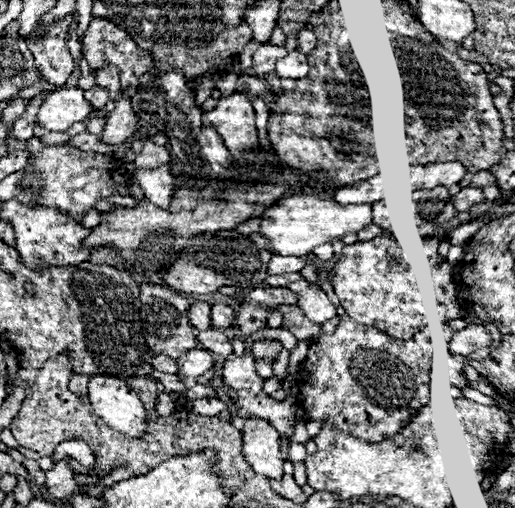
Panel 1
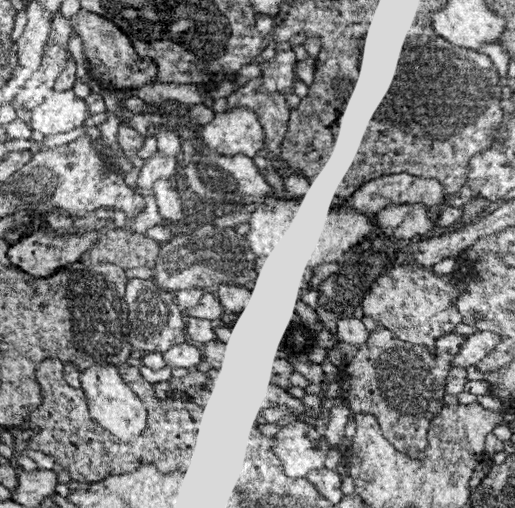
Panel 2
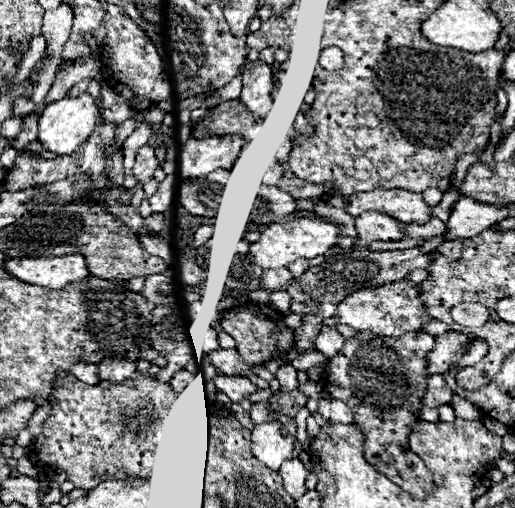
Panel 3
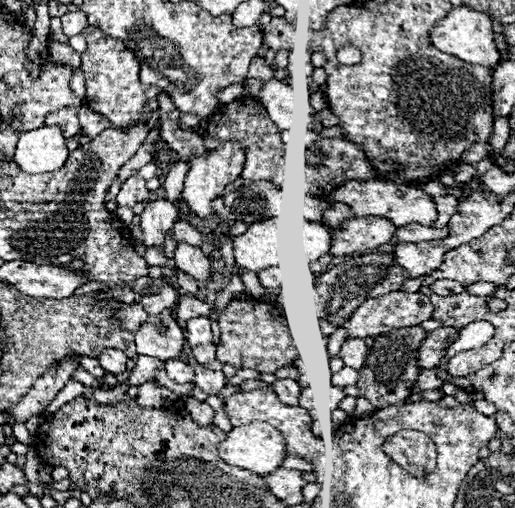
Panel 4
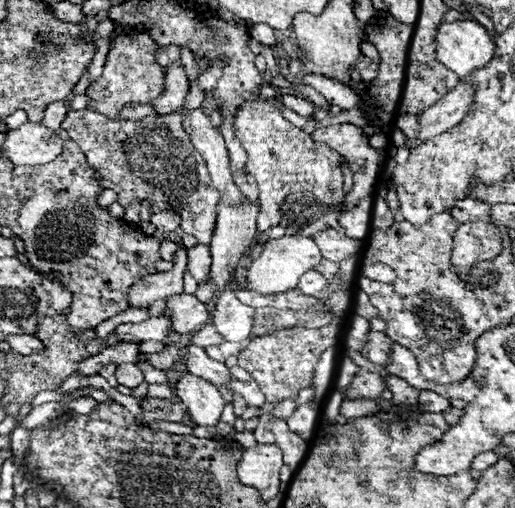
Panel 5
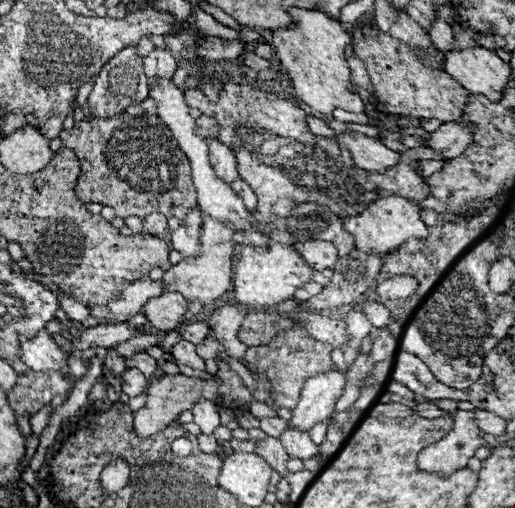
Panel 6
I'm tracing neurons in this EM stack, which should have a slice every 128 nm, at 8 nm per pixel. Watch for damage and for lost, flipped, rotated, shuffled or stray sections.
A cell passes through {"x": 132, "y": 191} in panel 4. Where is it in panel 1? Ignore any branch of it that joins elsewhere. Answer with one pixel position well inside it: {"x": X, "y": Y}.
{"x": 121, "y": 125}

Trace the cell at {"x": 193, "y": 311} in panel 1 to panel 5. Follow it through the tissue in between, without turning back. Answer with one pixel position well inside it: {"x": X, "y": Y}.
{"x": 199, "y": 257}

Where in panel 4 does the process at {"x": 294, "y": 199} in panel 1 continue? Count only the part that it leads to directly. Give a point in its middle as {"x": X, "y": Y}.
{"x": 266, "y": 245}

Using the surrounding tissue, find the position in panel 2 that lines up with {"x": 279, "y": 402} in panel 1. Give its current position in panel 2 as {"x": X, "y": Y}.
{"x": 318, "y": 404}

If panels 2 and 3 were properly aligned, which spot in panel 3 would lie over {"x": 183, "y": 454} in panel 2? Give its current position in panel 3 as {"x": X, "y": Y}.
{"x": 227, "y": 464}

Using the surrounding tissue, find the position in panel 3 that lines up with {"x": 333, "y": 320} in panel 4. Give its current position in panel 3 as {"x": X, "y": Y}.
{"x": 312, "y": 319}

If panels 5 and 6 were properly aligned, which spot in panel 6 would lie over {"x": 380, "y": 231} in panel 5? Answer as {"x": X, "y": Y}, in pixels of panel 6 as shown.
{"x": 422, "y": 244}

